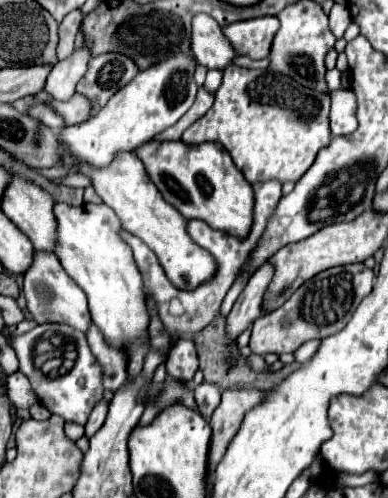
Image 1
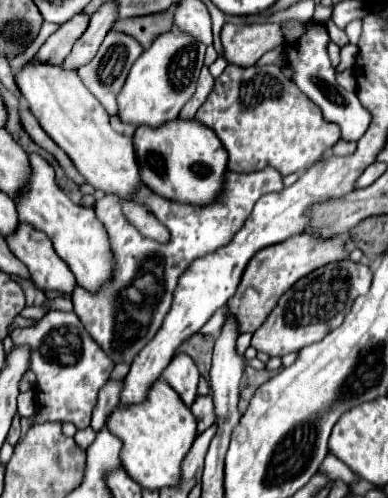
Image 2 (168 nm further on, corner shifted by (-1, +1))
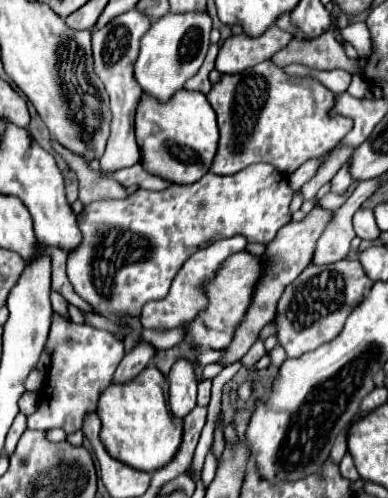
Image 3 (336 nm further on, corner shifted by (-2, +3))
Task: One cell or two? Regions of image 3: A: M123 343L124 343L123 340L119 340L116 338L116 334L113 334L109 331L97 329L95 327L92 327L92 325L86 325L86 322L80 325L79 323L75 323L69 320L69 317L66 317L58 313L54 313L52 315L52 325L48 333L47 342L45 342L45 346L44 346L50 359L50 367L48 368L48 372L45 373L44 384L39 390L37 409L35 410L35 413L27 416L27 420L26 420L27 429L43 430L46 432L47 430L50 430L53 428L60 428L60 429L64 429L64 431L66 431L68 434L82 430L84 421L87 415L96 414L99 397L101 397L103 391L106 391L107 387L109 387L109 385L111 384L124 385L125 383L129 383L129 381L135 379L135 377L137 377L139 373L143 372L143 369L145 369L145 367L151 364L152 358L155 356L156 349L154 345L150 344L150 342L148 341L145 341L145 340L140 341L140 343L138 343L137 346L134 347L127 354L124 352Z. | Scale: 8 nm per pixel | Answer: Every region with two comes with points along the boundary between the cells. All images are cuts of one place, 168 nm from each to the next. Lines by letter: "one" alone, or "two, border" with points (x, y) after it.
A: two, border (125, 353), (112, 375), (112, 383)

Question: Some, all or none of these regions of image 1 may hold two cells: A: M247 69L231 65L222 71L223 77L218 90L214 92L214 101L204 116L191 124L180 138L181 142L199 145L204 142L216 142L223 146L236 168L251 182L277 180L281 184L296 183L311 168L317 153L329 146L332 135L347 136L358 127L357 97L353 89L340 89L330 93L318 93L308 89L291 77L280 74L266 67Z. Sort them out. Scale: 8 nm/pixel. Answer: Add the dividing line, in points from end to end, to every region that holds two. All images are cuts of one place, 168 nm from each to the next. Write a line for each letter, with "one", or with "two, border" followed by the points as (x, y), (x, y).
A: two, border (329, 94), (329, 128), (332, 134)

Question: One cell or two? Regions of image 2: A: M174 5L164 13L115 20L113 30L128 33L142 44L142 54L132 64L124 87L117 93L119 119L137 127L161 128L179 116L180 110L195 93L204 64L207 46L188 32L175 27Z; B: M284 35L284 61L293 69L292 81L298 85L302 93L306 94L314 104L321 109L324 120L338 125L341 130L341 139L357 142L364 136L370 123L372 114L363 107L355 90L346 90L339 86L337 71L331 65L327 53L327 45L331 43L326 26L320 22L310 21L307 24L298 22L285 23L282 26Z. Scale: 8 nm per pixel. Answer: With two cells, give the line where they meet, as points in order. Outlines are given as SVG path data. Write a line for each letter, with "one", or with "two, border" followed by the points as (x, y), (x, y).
A: two, border (174, 27), (162, 32), (144, 48)
B: one

